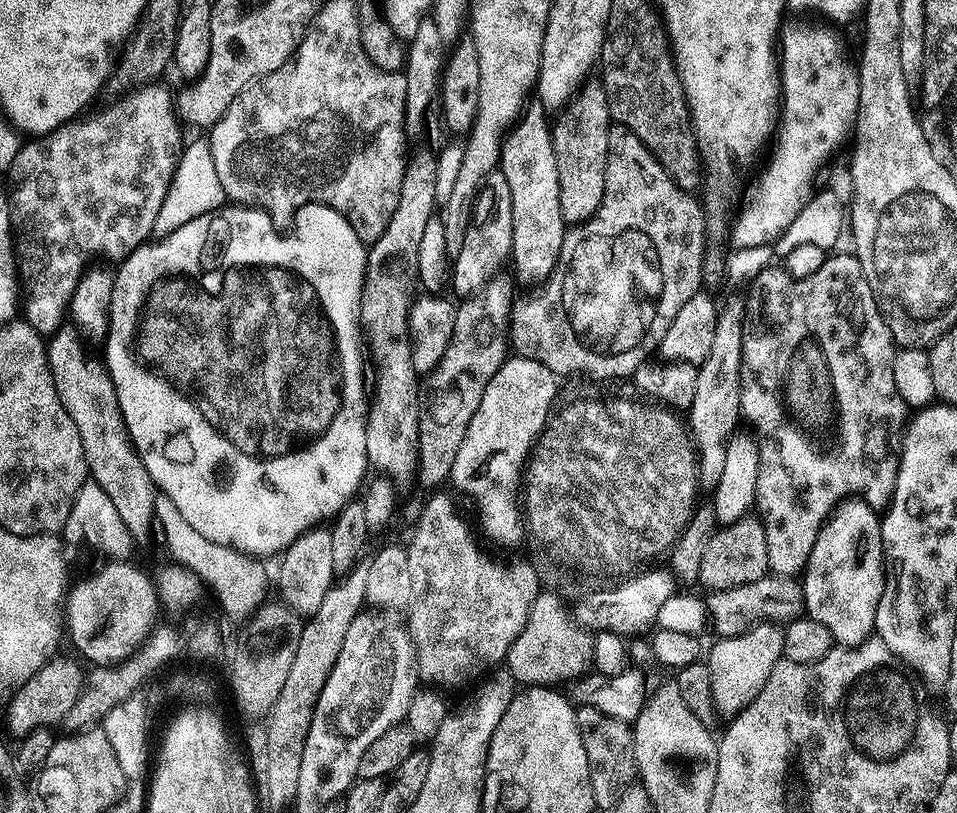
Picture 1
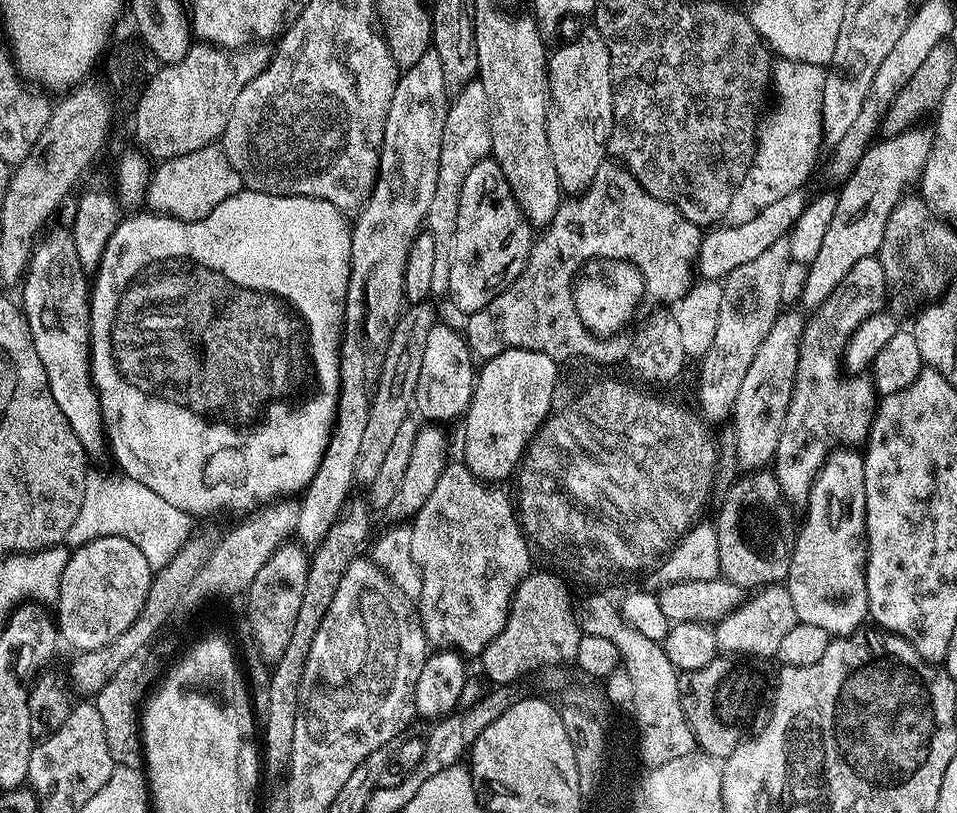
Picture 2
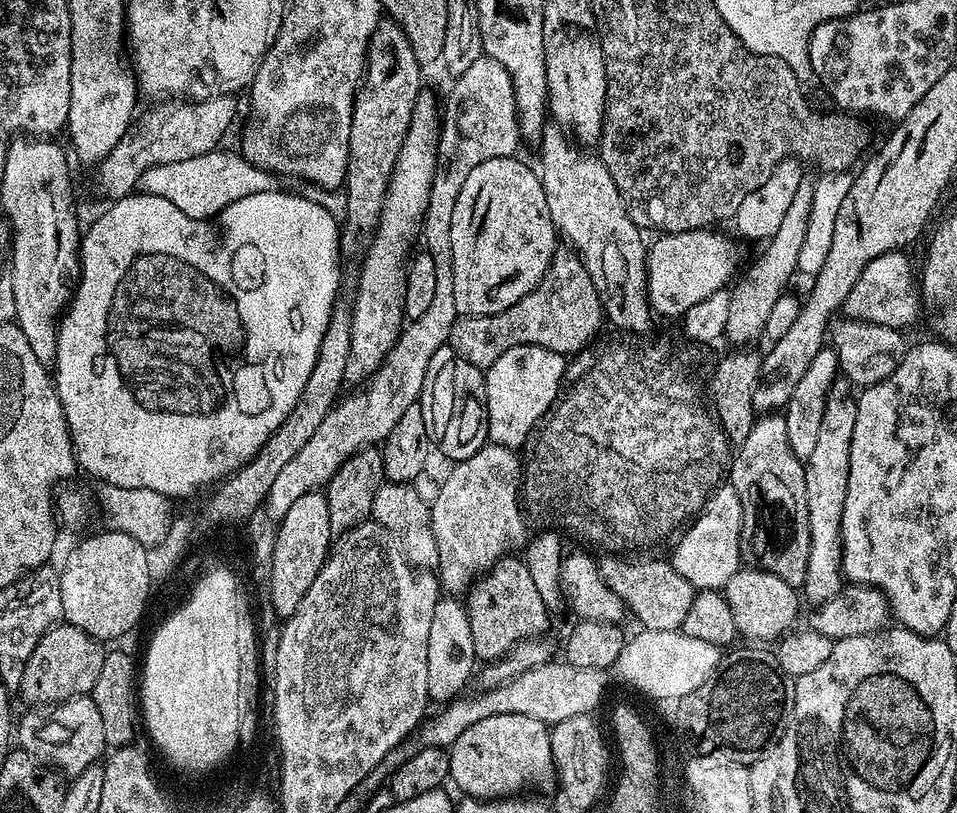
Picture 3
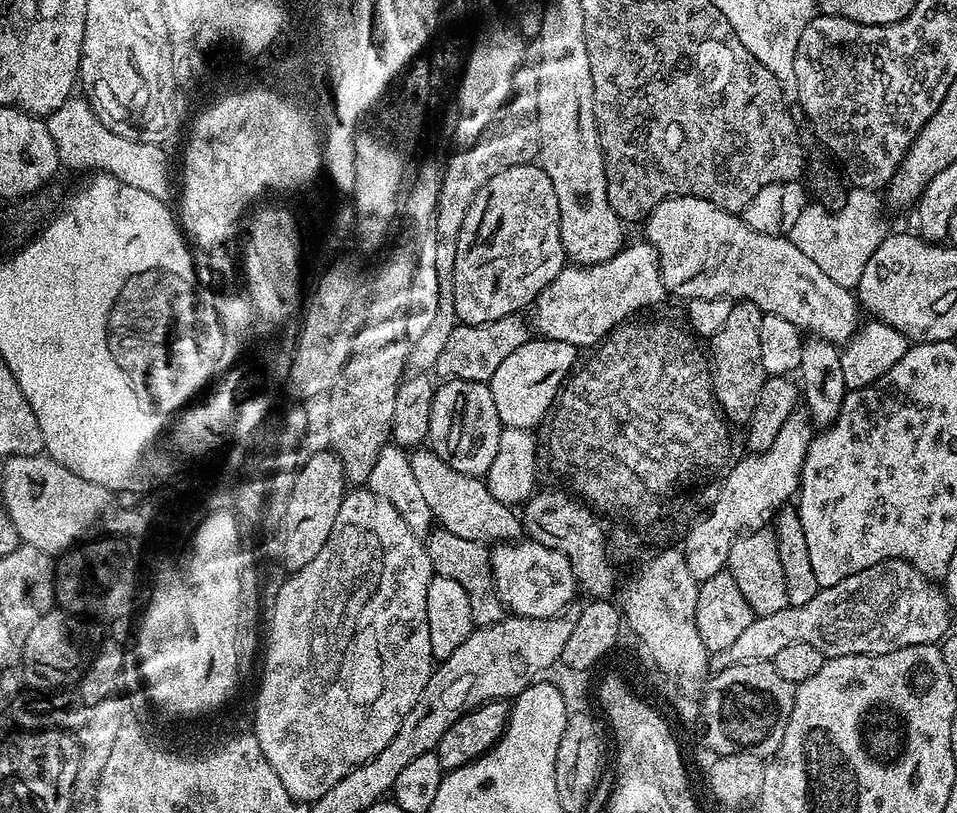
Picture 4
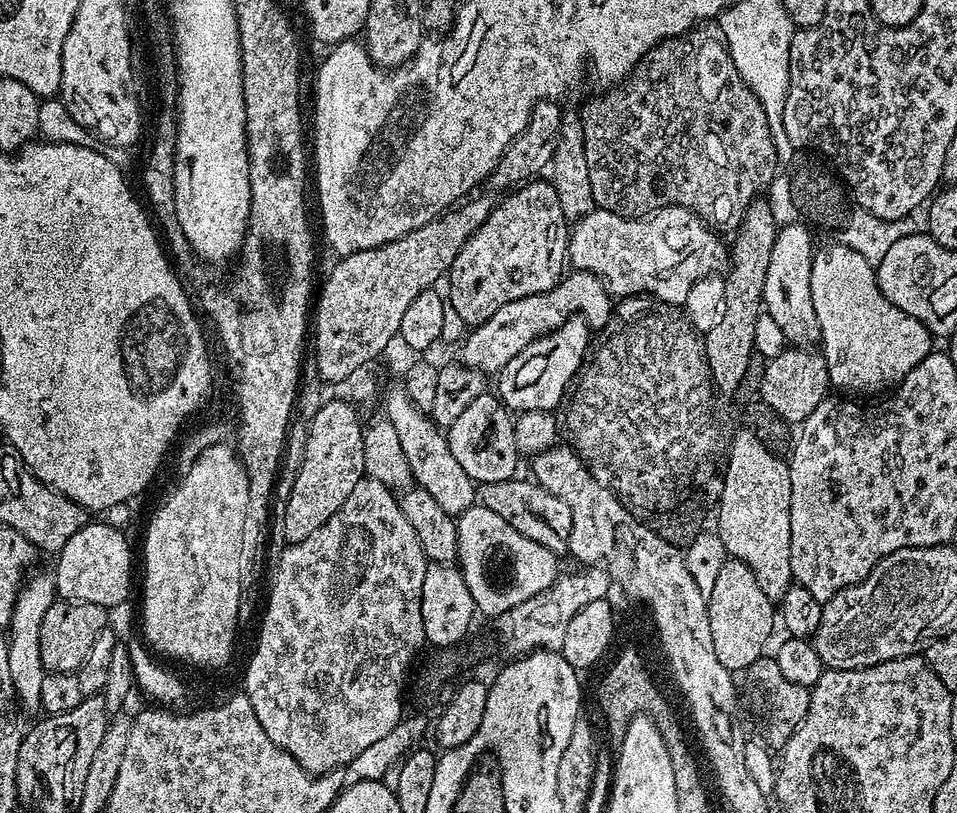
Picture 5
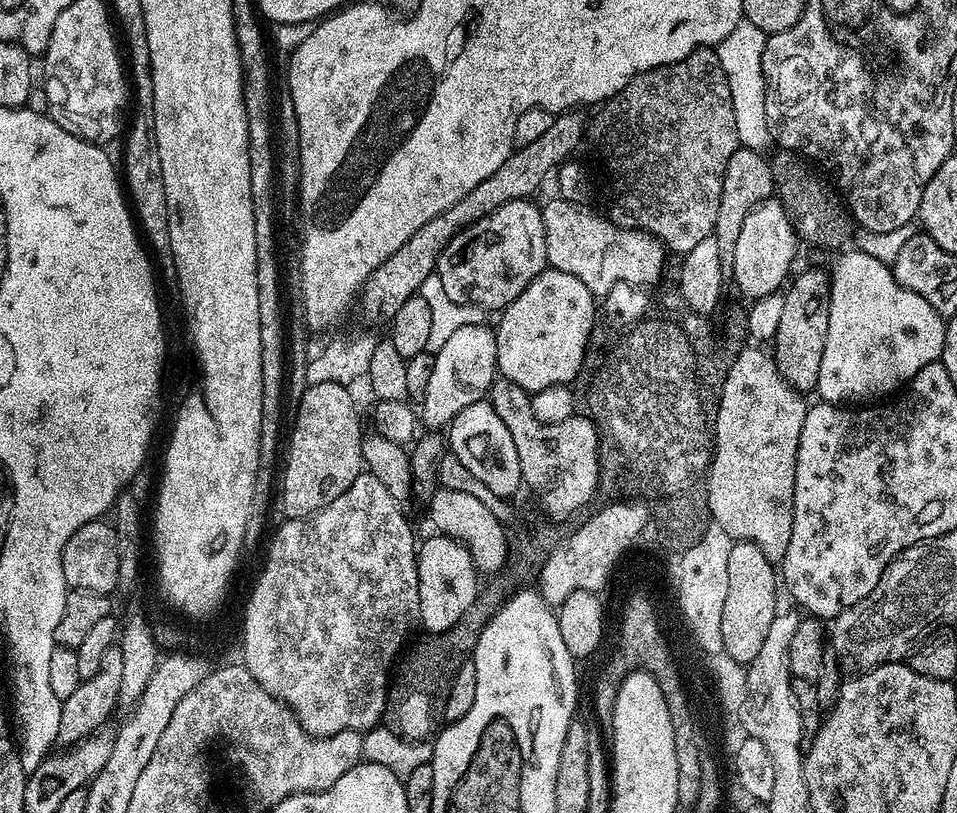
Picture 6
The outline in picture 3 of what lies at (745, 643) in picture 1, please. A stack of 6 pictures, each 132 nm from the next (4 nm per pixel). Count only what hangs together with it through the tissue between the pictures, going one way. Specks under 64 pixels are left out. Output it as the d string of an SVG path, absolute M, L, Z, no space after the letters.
M741 566L736 573L730 578L730 582L726 582L726 586L722 589L724 597L728 600L730 606L730 614L734 614L734 626L737 633L741 637L745 636L748 642L764 642L760 640L772 640L785 635L793 627L792 624L796 620L796 615L800 612L801 597L798 595L797 589L791 588L786 582L782 582L782 578L778 578L778 574L770 574L766 570L755 566Z

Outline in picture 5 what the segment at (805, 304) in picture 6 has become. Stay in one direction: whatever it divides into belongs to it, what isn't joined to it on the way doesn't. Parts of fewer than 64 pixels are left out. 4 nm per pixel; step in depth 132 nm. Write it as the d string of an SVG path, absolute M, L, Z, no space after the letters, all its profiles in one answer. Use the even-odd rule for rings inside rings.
M788 346L782 354L767 361L758 376L758 396L772 412L777 412L788 424L799 426L804 423L830 392L828 383L828 367L824 361L824 353L808 346ZM816 351L816 352L812 352Z

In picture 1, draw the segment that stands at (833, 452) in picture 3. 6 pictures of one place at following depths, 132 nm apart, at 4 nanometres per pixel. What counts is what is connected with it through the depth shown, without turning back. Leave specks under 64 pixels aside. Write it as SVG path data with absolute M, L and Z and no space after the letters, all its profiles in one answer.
M859 498L841 500L823 526L818 538L810 550L808 564L802 573L804 589L804 612L807 619L822 622L826 630L830 630L833 641L845 648L852 648L873 635L878 614L878 602L884 589L884 547L882 546L882 530L880 516L874 509Z

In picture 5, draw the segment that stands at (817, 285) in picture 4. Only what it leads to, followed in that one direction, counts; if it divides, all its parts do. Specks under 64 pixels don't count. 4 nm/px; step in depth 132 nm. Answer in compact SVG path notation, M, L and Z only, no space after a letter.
M677 204L657 208L646 216L619 216L593 207L571 225L567 259L573 269L601 277L613 298L647 294L683 305L698 278L719 273L730 259L725 241L723 244L715 234L695 212Z

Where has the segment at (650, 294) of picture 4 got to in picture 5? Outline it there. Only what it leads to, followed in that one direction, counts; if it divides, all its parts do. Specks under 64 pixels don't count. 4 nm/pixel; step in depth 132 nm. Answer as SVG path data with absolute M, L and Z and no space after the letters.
M579 270L569 271L548 292L506 302L506 306L502 306L502 310L494 310L494 314L490 314L486 322L475 325L463 337L464 349L461 350L459 359L467 367L476 368L485 374L498 374L504 369L506 362L514 358L514 354L522 354L525 346L534 342L536 337L548 335L574 316L583 317L587 323L602 324L605 316L610 313L612 299L601 277Z

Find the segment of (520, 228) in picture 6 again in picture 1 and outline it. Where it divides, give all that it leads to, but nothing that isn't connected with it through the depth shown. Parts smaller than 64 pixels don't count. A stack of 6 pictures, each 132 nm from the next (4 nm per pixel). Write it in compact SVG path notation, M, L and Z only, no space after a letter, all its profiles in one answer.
M495 170L485 178L472 201L471 216L463 239L462 251L460 251L458 258L451 261L450 264L450 288L453 288L460 296L472 296L475 292L477 294L483 293L491 285L488 283L499 274L500 267L509 263L511 254L512 207L510 206L510 186L506 183L506 178L500 171Z

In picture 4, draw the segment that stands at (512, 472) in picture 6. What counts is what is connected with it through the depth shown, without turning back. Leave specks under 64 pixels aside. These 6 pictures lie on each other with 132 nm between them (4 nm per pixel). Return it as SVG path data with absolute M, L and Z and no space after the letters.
M445 379L434 394L427 443L454 470L484 478L498 454L501 427L498 406L494 406L494 394L487 383Z

